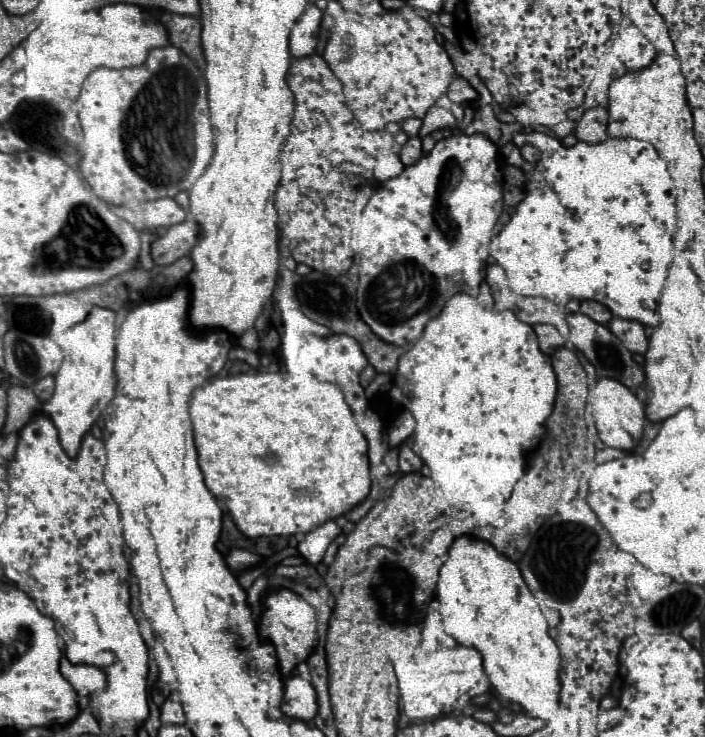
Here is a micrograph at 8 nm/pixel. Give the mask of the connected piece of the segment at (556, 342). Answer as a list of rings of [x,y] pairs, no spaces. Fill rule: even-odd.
[[[533,325],[533,331],[537,333],[541,351],[545,355],[551,355],[557,347],[565,345],[565,339],[559,335],[559,331],[553,325]]]

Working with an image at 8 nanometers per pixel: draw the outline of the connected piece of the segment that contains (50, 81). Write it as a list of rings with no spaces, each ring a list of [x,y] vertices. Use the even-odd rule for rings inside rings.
[[[115,3],[93,11],[83,11],[67,21],[41,21],[21,43],[27,55],[23,67],[27,87],[47,87],[65,99],[66,107],[75,105],[85,77],[97,67],[123,69],[145,63],[149,49],[169,45],[167,31],[155,23],[141,7]]]

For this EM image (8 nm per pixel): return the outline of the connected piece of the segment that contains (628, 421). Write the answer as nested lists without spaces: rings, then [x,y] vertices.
[[[603,377],[597,381],[597,385],[589,391],[587,397],[587,409],[595,419],[595,427],[599,433],[599,439],[607,445],[607,447],[615,447],[615,449],[625,449],[625,451],[633,451],[637,447],[637,443],[641,441],[643,435],[643,425],[645,425],[645,407],[643,403],[631,393],[629,387],[621,385],[615,379]]]

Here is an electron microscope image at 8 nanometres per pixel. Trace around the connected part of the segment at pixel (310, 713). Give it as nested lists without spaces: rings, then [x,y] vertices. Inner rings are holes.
[[[299,675],[287,677],[285,679],[285,699],[281,703],[281,709],[283,713],[289,713],[289,717],[311,721],[319,709],[315,687]]]

